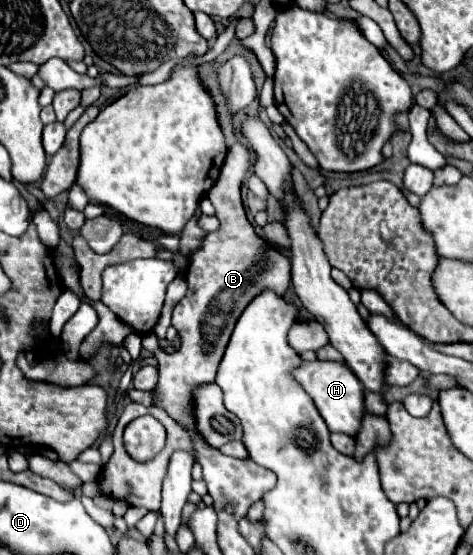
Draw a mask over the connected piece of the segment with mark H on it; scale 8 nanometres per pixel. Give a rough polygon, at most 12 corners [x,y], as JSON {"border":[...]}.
{"border":[[345,364],[295,372],[331,432],[355,436],[365,388]]}

